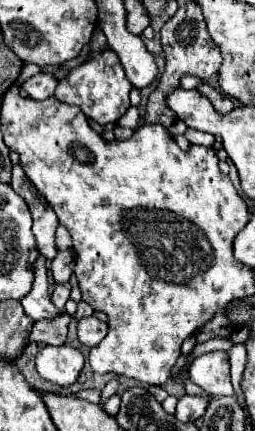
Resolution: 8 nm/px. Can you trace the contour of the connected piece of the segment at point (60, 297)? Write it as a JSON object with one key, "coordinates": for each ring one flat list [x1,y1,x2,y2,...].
{"coordinates":[[57,283,57,285,55,285,55,291,53,291,53,303,55,303,59,309,65,307,65,303,67,303,67,299,69,299,69,291,71,291,69,283]]}

